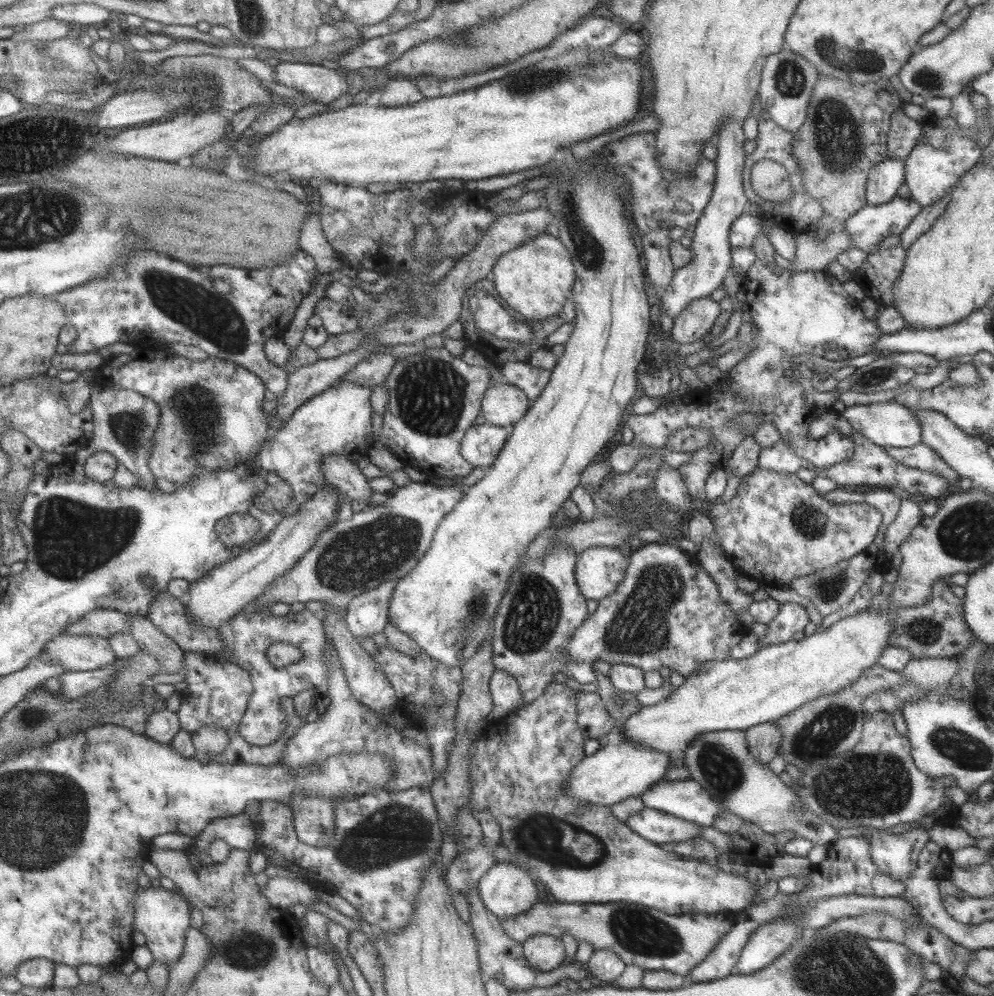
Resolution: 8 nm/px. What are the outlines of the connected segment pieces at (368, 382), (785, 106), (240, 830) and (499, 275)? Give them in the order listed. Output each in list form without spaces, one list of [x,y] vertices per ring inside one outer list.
[[[376,353],[370,358],[366,358],[355,370],[352,370],[347,376],[344,376],[346,382],[356,382],[362,386],[378,386],[389,380],[394,368],[398,365],[400,359],[392,354]]]
[[[787,46],[766,58],[758,96],[762,106],[778,126],[782,126],[788,132],[798,132],[806,120],[810,98],[819,76],[814,64],[810,64],[800,54],[794,54]]]
[[[243,814],[214,820],[203,834],[196,838],[196,848],[207,855],[216,840],[228,842],[234,849],[252,850],[259,840],[257,827],[252,818]]]
[[[542,233],[538,239],[524,243],[519,249],[511,250],[504,254],[498,261],[493,272],[497,283],[500,298],[519,317],[527,321],[547,320],[560,315],[566,304],[574,298],[576,281],[579,279],[579,272],[575,264],[575,256],[568,248],[568,245],[559,237],[549,233]]]

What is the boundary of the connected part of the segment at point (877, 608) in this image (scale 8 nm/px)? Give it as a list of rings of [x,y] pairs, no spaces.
[[[943,578],[934,581],[931,595],[932,600],[927,604],[893,608],[888,602],[888,599],[890,599],[890,584],[885,582],[880,589],[880,593],[876,593],[876,596],[872,599],[872,604],[868,609],[870,614],[894,616],[894,631],[888,639],[888,644],[902,646],[902,648],[910,650],[914,659],[926,656],[930,658],[961,656],[970,643],[976,639],[964,620],[964,599],[955,596]]]

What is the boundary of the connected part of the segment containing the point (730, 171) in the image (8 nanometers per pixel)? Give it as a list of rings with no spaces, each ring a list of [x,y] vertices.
[[[726,120],[722,128],[718,130],[717,149],[718,155],[714,160],[716,167],[716,182],[708,204],[705,206],[702,216],[698,219],[694,229],[694,237],[691,238],[690,249],[694,251],[694,258],[686,266],[675,269],[672,281],[668,287],[660,293],[663,308],[676,319],[694,300],[711,297],[712,293],[721,286],[722,280],[732,268],[730,245],[730,228],[734,220],[744,214],[749,204],[743,187],[743,168],[747,154],[744,151],[744,131],[742,123],[738,120]]]

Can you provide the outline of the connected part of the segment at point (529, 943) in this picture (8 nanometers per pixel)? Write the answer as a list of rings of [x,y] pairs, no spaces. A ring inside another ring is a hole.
[[[538,934],[525,942],[525,953],[534,968],[542,972],[562,969],[568,952],[564,940],[554,934]]]

